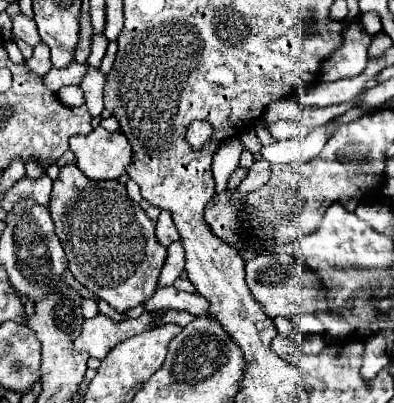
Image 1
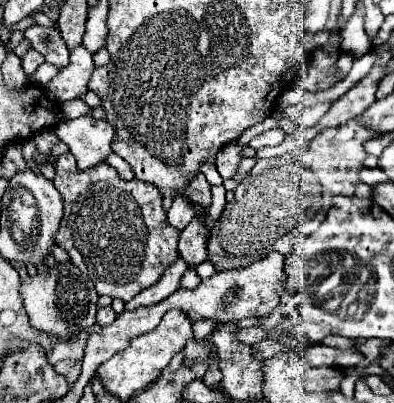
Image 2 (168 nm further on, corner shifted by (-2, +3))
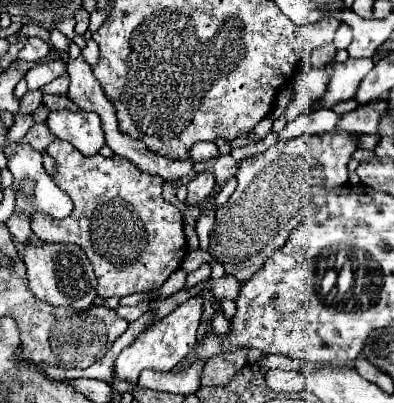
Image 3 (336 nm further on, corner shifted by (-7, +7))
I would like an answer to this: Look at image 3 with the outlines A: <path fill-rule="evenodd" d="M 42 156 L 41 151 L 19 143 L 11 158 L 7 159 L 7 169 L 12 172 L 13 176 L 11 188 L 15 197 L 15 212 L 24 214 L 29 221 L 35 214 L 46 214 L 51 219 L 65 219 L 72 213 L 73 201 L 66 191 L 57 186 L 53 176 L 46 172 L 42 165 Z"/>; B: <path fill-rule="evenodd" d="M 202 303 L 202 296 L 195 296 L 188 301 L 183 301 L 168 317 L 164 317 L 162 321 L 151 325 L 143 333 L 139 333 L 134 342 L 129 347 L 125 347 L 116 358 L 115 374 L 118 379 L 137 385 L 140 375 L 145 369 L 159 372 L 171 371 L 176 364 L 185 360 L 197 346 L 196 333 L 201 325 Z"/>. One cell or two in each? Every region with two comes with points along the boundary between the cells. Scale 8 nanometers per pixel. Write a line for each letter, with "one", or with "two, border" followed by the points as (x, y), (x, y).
A: one
B: one

